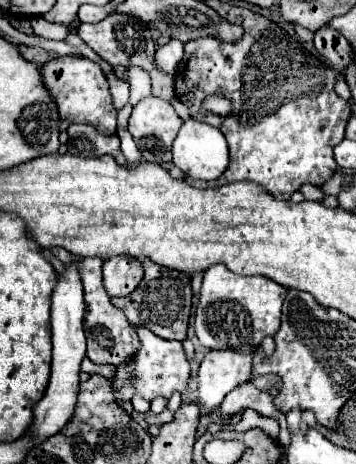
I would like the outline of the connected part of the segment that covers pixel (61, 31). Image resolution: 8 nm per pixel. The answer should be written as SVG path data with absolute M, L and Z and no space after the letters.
M33 16L31 18L31 26L35 30L37 36L41 38L51 38L51 40L65 40L73 28L77 28L81 22L79 18L75 18L71 24L53 24L53 22L47 22L39 16Z

